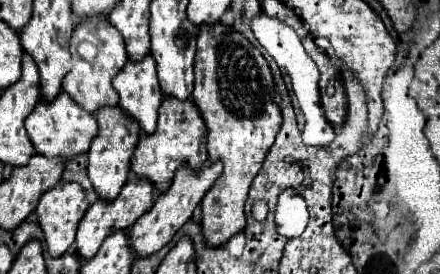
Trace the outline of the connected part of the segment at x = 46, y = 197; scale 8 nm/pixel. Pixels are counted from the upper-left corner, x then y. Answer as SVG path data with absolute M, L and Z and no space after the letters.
M58 183L48 193L42 195L42 199L40 199L38 207L36 207L36 217L38 217L38 225L40 225L42 233L44 233L48 253L52 257L62 257L64 253L70 251L70 247L74 245L74 239L76 239L78 223L84 217L86 209L88 209L86 193L78 183Z

